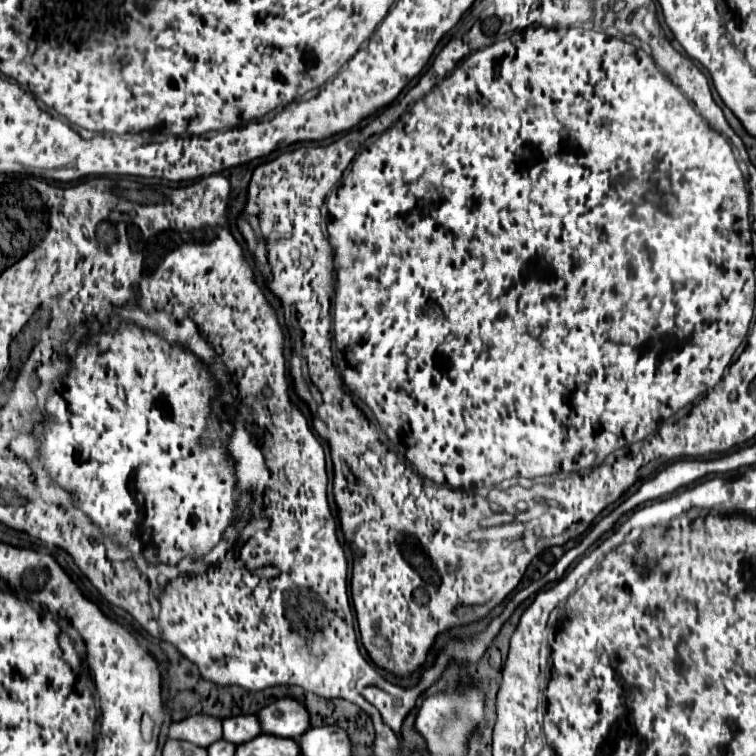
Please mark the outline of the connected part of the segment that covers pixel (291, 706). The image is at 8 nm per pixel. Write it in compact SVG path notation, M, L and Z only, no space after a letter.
M280 698L258 712L262 732L280 738L298 738L302 730L308 730L308 712L292 698Z

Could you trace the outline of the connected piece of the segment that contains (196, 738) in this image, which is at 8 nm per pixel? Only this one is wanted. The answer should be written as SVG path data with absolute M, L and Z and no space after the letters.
M196 714L188 716L180 722L172 722L168 728L168 738L186 740L200 748L208 748L216 740L222 738L222 724L218 718Z

